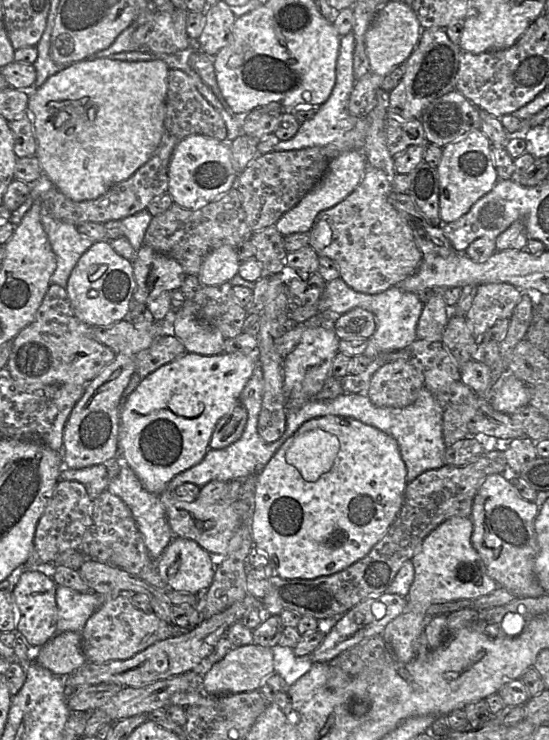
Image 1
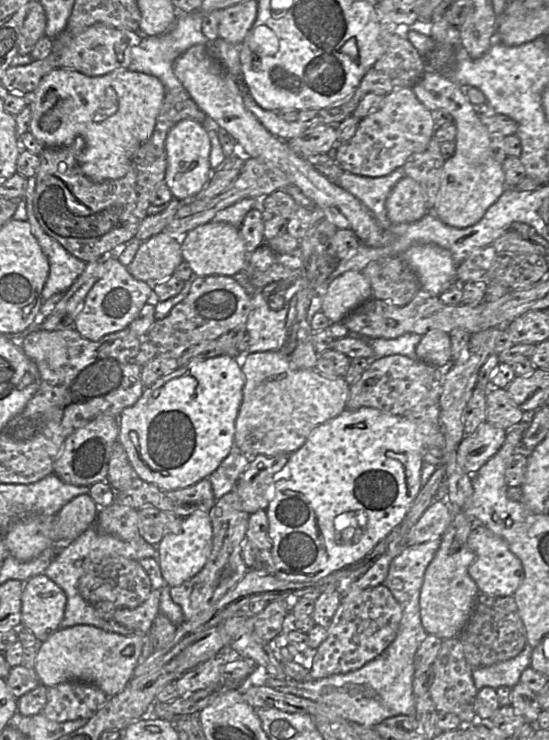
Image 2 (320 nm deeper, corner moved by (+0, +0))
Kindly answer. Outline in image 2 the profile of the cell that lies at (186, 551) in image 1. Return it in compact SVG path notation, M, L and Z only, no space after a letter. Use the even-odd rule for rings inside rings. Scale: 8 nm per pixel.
M194 513L182 519L179 528L163 537L157 546L157 560L165 580L171 587L179 586L196 575L205 565L212 549L212 524L208 513Z

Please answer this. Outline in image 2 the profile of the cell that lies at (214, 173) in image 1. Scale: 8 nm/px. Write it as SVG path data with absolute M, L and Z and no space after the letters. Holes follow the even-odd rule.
M183 119L168 132L165 141L167 169L165 182L174 198L190 201L208 183L213 170L210 166L211 145L207 129L191 119Z

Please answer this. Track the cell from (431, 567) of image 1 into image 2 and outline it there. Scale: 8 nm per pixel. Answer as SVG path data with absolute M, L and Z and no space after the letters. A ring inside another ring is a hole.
M478 526L470 532L468 545L475 554L468 573L480 593L498 597L513 596L524 579L524 569L522 562L511 552L507 543L487 527Z

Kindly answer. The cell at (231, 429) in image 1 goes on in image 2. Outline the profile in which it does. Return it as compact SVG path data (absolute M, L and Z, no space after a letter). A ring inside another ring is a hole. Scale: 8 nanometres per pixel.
M280 351L248 353L241 361L243 397L235 421L234 450L247 457L297 451L319 425L347 409L350 385L344 378L330 379L316 369L291 368Z

